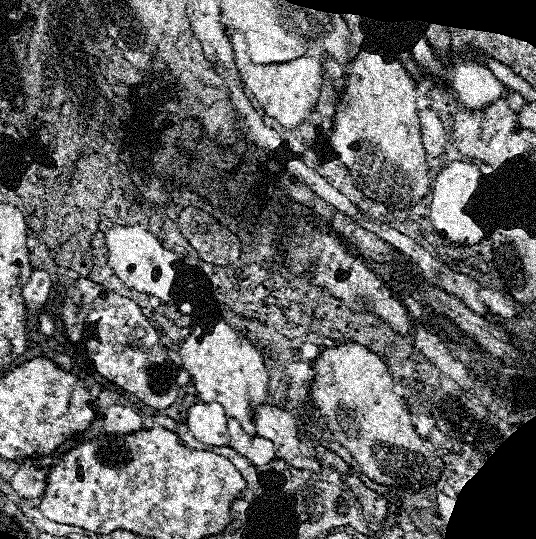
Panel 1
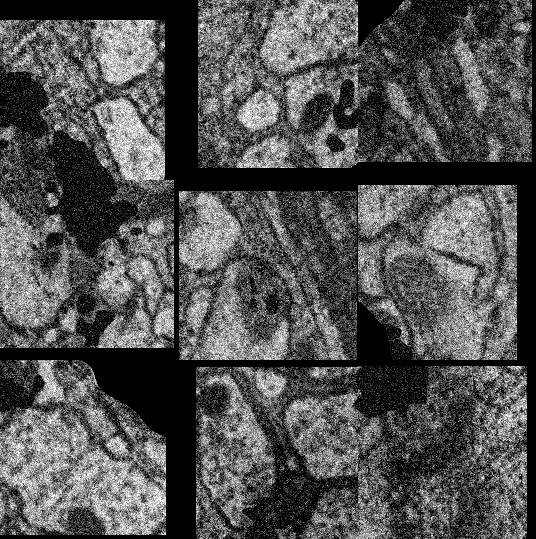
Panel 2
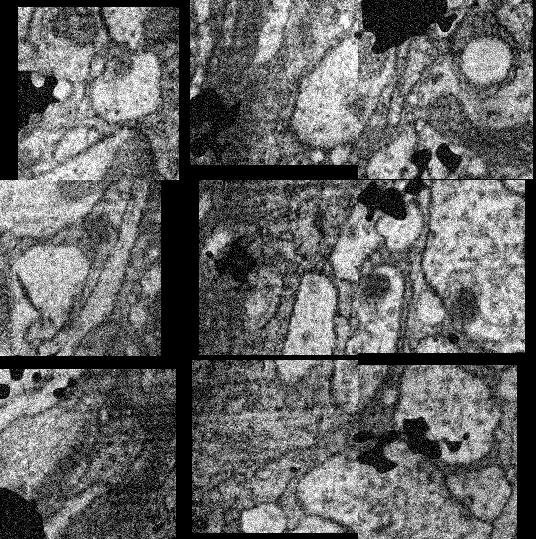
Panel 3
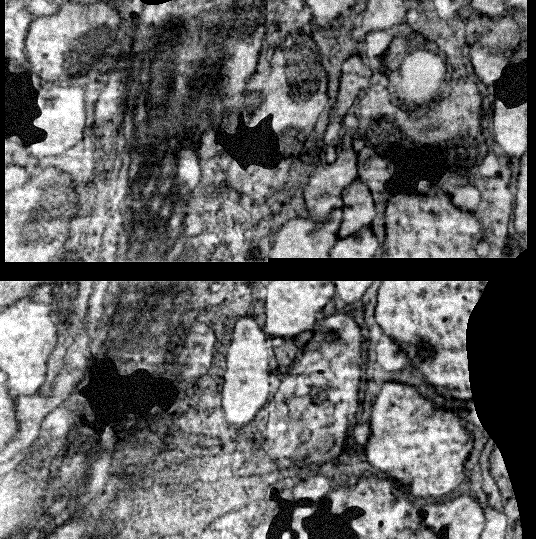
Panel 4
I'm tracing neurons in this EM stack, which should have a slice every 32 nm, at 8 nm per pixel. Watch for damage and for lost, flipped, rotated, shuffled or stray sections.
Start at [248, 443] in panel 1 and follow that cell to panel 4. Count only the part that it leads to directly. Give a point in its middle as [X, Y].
[360, 207]

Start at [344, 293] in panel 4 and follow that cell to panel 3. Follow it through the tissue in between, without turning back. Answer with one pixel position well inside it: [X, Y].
[401, 229]

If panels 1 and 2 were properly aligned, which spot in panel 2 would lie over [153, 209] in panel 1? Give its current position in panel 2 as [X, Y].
[470, 371]

